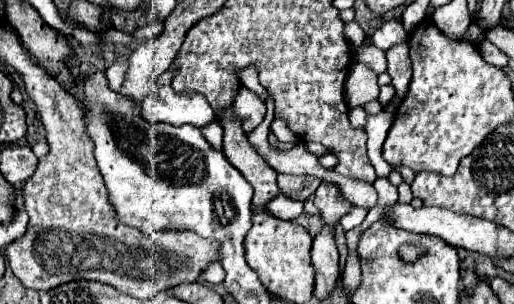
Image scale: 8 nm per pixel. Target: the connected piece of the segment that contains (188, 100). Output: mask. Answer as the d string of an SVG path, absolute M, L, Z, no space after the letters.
M160 86L154 94L148 94L144 98L142 116L152 124L192 124L196 128L204 128L216 120L216 112L210 110L210 104L202 94L174 92L170 86Z

